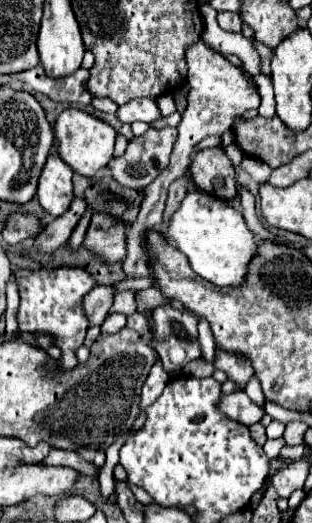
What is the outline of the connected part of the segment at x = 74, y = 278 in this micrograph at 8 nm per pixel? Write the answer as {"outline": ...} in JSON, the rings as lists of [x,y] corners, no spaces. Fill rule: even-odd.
{"outline":[[[48,268],[48,270],[16,270],[18,286],[20,286],[20,308],[18,308],[18,328],[24,332],[48,332],[56,338],[56,344],[62,348],[60,366],[62,370],[74,368],[78,364],[74,350],[82,346],[82,340],[88,330],[88,322],[84,320],[84,312],[80,308],[80,300],[84,294],[96,286],[90,274],[84,268]]]}

